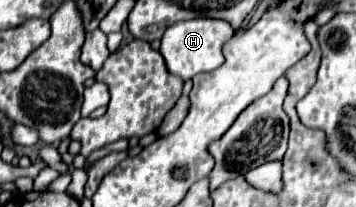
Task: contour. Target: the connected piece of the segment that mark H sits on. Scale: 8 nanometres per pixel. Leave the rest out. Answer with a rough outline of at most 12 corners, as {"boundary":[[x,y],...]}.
{"boundary":[[222,19],[174,23],[160,53],[184,81],[224,63]]}

